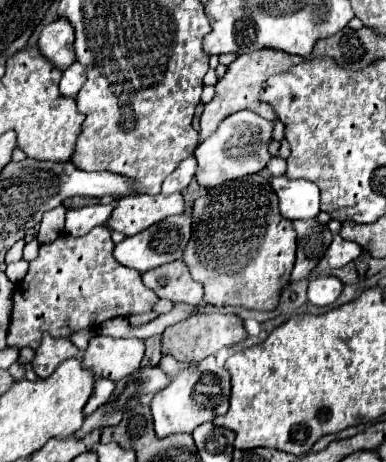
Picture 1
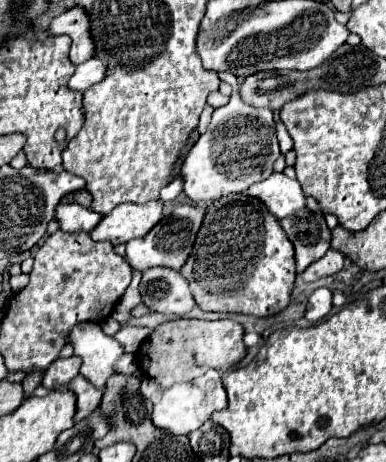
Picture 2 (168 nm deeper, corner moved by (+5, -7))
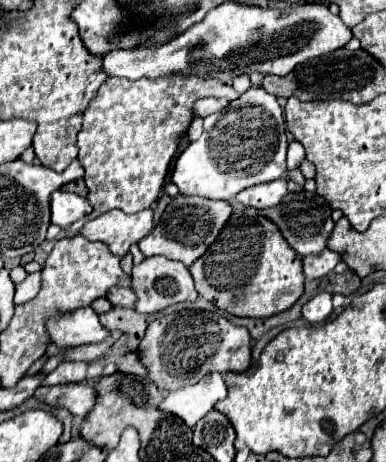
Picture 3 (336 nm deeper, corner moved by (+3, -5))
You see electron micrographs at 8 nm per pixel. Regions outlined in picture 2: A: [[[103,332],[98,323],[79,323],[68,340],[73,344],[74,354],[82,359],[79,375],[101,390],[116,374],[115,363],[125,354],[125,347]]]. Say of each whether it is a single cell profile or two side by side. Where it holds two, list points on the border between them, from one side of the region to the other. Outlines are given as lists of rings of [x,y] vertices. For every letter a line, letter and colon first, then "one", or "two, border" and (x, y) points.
A: one

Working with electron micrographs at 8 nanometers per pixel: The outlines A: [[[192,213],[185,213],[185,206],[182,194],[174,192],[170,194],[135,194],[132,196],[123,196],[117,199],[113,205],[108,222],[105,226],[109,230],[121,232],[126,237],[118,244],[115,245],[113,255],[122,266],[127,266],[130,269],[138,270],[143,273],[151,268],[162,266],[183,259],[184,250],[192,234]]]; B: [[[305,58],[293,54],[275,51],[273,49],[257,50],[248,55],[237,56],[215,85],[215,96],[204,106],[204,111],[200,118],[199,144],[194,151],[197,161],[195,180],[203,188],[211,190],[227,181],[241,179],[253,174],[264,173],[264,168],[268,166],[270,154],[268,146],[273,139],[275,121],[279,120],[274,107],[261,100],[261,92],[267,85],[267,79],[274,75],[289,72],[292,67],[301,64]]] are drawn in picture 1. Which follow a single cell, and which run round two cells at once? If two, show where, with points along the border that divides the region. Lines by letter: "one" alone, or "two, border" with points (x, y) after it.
A: two, border (184, 213), (169, 215), (160, 221), (152, 223), (138, 233), (126, 237)
B: two, border (274, 121), (249, 108), (239, 109), (229, 113), (213, 132), (200, 142)

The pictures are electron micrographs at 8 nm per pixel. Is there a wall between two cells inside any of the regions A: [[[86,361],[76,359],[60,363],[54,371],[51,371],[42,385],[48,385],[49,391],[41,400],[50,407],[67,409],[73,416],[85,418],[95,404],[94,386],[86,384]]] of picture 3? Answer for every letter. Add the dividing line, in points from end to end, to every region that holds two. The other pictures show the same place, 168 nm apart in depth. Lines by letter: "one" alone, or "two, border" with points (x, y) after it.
A: two, border (83, 382), (66, 384), (49, 386)

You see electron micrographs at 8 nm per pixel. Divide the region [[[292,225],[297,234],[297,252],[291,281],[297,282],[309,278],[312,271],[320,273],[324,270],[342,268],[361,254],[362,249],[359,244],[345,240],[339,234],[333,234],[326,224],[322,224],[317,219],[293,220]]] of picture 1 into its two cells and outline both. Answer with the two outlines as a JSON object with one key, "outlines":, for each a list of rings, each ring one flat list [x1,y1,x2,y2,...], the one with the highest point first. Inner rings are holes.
{"outlines":[[[317,219,293,220,297,234,297,252,291,281,309,278,318,261,324,256,333,240,333,233]],[[333,234,330,247,326,250,320,261,318,261,314,271,320,273,324,272,324,270,331,271,334,268,342,268,342,266,346,266,352,260,356,260,361,251,361,247,356,242,345,240,339,234]]]}

